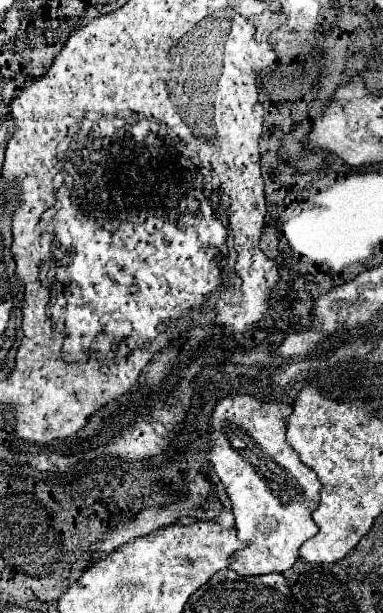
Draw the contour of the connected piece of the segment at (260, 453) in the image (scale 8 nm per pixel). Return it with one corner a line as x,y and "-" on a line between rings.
234,395
222,399
212,415
212,453
210,463
226,485
226,493
232,501
232,513
236,521
238,539
246,543
244,551
234,553
232,563
228,569
236,571
238,575
264,575
264,573
280,573
294,565
300,557
300,545
310,539
318,527
312,521
312,513
318,507
318,491
320,483
318,477
300,463
298,453
286,441
286,421
292,413
292,407
280,401
262,403
250,395

